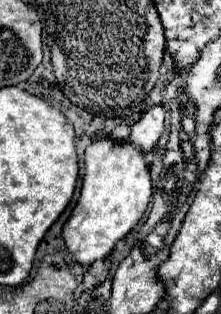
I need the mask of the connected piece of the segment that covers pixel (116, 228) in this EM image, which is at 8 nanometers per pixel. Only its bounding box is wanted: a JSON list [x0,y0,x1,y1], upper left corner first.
[62,136,152,264]

